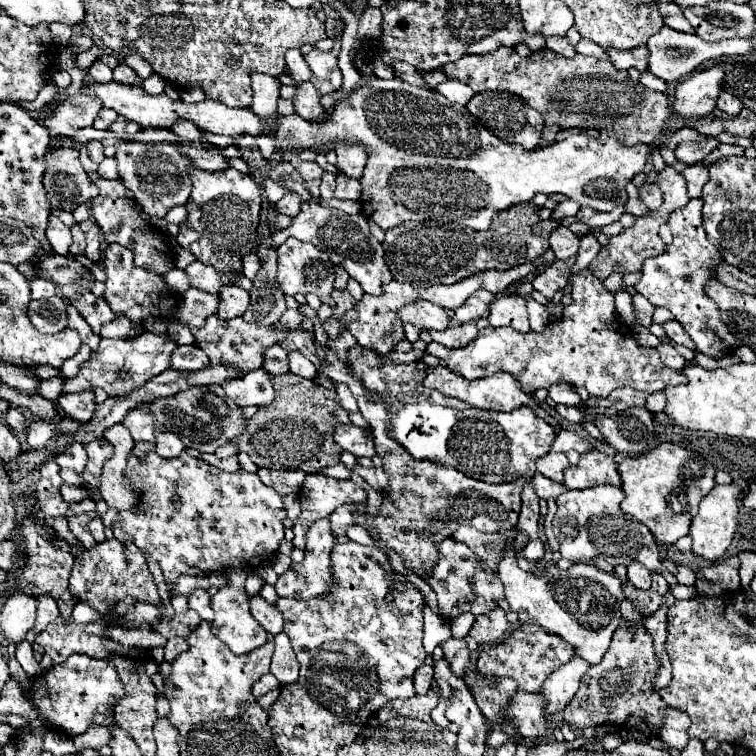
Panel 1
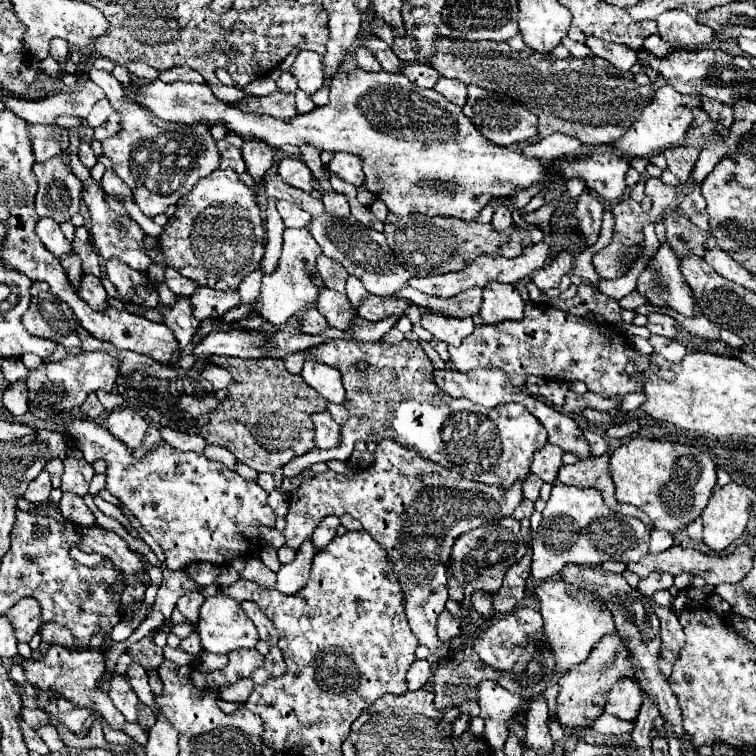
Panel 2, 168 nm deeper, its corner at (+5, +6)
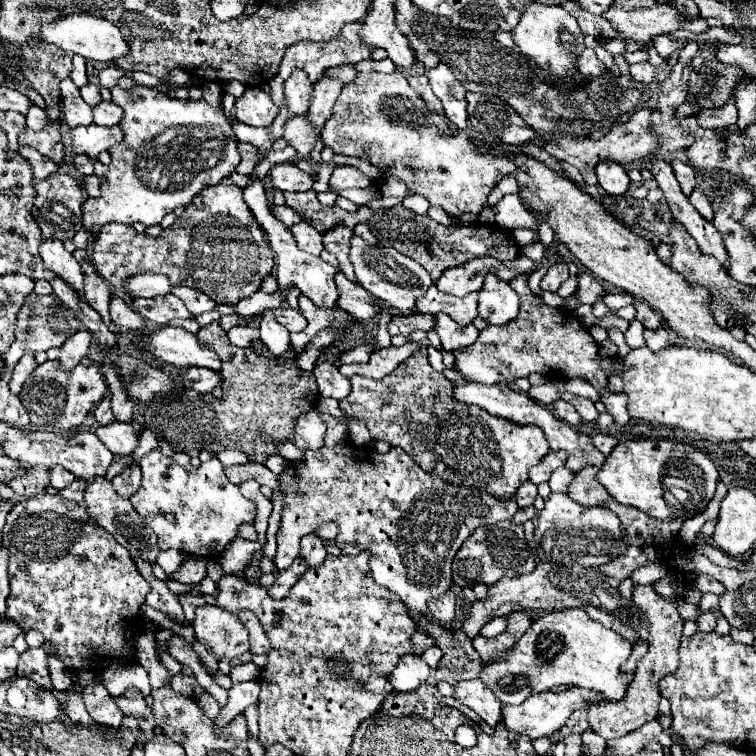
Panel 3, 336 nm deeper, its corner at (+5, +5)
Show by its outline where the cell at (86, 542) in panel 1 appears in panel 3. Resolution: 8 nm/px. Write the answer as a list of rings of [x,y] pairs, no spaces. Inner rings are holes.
[[[132,558],[132,560],[134,560],[134,564],[136,564],[136,568],[138,568],[138,572],[142,572],[144,580],[150,584],[150,592],[148,592],[148,596],[146,596],[146,602],[152,604],[152,608],[156,608],[156,610],[160,610],[160,612],[164,612],[164,614],[168,614],[168,616],[170,616],[170,614],[176,616],[176,620],[178,620],[180,624],[186,624],[184,618],[182,618],[182,606],[180,606],[180,602],[178,602],[178,596],[172,594],[172,592],[166,588],[166,584],[152,574],[152,568],[150,568],[150,564],[148,564],[146,560],[142,560],[142,558]]]

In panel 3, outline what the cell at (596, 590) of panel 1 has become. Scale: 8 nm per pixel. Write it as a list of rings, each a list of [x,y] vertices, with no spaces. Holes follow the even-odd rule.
[[[582,608],[548,612],[534,620],[514,650],[496,664],[486,664],[480,680],[504,702],[522,704],[530,692],[546,692],[554,686],[582,686],[602,692],[608,700],[624,698],[632,676],[622,676],[620,666],[630,656],[630,642],[592,620]]]

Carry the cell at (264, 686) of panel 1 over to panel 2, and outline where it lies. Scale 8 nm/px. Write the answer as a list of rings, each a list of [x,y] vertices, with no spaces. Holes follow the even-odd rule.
[[[242,679],[242,681],[234,683],[234,685],[224,687],[224,689],[220,691],[220,699],[232,701],[232,703],[244,703],[244,701],[248,699],[252,687],[254,687],[254,683],[252,683],[250,679]]]

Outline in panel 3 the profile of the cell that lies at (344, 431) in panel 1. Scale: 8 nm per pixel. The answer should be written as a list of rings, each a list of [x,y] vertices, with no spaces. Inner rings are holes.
[[[310,410],[298,418],[296,436],[292,442],[302,450],[316,450],[322,448],[326,434],[326,422],[322,420],[320,410]]]

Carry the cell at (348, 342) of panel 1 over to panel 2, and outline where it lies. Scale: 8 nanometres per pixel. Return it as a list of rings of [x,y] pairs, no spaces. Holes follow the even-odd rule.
[[[316,307],[306,309],[304,315],[302,315],[302,319],[300,319],[300,331],[308,333],[308,335],[318,335],[318,333],[322,333],[324,329],[328,329],[328,323],[326,323],[326,319],[318,313],[318,309],[316,309]]]

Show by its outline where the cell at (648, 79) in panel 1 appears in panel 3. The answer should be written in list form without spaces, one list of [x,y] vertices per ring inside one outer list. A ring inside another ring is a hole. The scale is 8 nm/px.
[[[642,62],[636,64],[636,66],[630,66],[630,74],[634,76],[636,82],[649,84],[655,78],[655,69],[649,62]]]

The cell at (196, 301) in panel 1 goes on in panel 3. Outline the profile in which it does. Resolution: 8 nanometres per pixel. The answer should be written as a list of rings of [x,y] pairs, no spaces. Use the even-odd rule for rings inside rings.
[[[86,358],[70,372],[64,372],[58,360],[52,360],[52,362],[48,360],[40,364],[24,382],[20,400],[26,406],[32,424],[52,426],[56,430],[66,432],[70,428],[80,426],[86,414],[90,412],[90,408],[96,402],[100,402],[104,396],[106,396],[106,382],[102,376],[102,366],[96,360]]]

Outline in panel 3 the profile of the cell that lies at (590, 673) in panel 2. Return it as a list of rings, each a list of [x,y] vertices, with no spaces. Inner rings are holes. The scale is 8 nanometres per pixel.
[[[568,688],[568,690],[556,692],[556,694],[540,692],[540,694],[528,696],[520,706],[504,706],[502,720],[514,732],[526,734],[530,738],[540,738],[540,736],[550,736],[550,734],[558,732],[574,710],[588,708],[588,706],[604,702],[604,700],[606,700],[606,696],[598,696],[598,692],[590,692],[588,688]]]

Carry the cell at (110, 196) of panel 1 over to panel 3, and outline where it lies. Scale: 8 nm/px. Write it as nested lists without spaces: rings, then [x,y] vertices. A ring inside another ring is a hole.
[[[32,106],[32,108],[28,110],[28,116],[26,116],[26,126],[30,126],[32,130],[38,132],[38,130],[50,126],[50,120],[48,120],[48,116],[46,116],[46,112],[44,112],[42,108]]]

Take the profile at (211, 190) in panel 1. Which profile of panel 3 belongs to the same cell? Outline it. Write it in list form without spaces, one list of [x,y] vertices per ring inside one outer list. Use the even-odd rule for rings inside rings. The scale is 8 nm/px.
[[[228,176],[214,188],[204,188],[192,204],[184,208],[184,214],[158,238],[148,238],[146,234],[138,234],[132,226],[126,224],[104,224],[100,228],[100,234],[94,242],[92,262],[98,268],[100,276],[116,290],[124,292],[128,278],[136,274],[154,274],[154,272],[166,272],[170,282],[174,286],[190,286],[196,290],[202,290],[218,304],[236,304],[238,300],[252,296],[266,274],[274,268],[274,254],[270,250],[270,244],[266,240],[266,232],[262,232],[262,226],[256,222],[254,214],[246,206],[242,198],[242,188],[238,188]]]

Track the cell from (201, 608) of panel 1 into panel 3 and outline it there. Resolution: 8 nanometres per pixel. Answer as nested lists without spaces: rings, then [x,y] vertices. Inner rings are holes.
[[[180,594],[178,600],[180,600],[182,608],[184,608],[186,622],[192,622],[194,620],[194,610],[198,608],[198,604],[204,604],[202,596],[192,596],[192,594]]]

